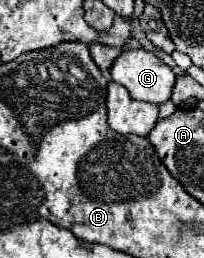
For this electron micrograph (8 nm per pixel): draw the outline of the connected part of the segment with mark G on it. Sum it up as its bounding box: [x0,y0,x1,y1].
[110,49,176,105]

